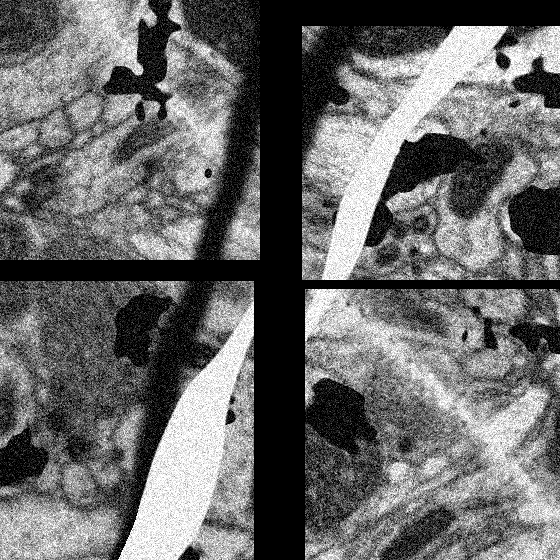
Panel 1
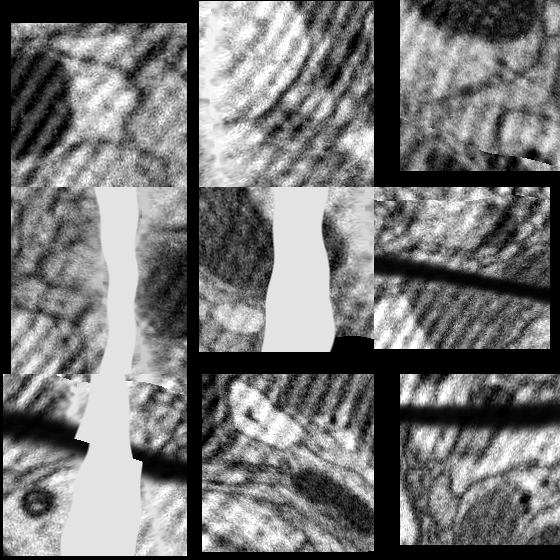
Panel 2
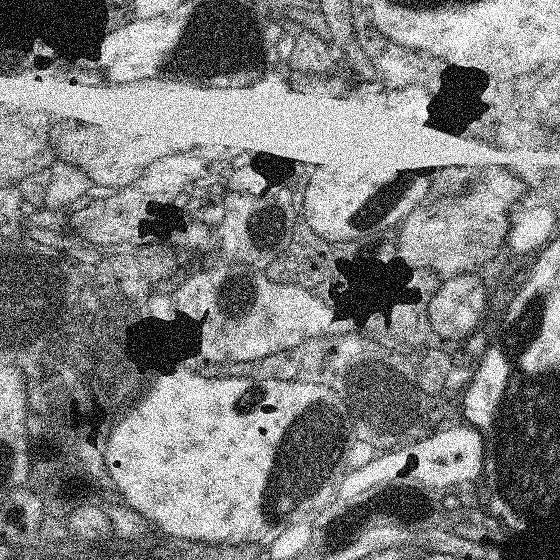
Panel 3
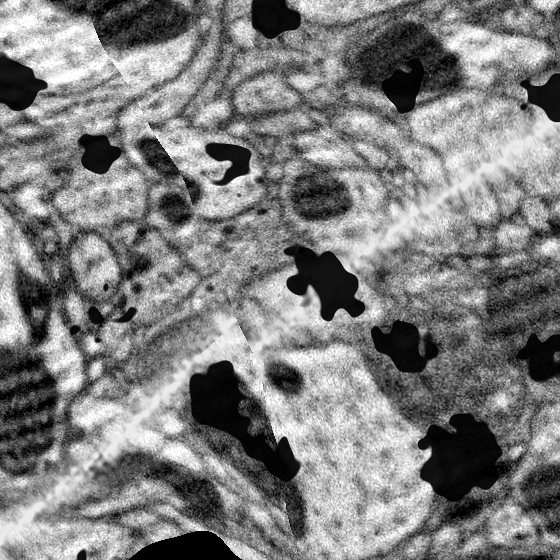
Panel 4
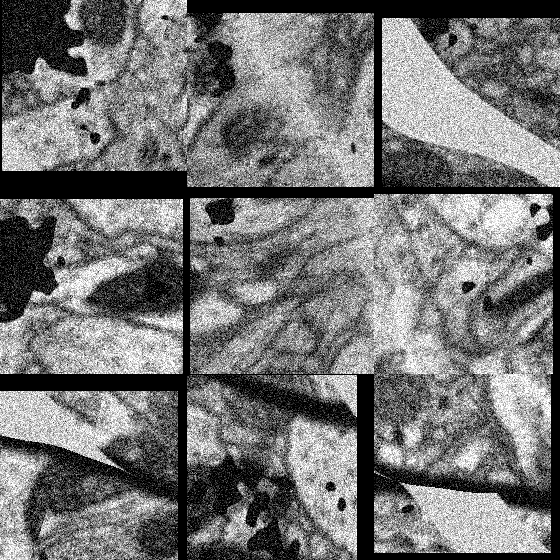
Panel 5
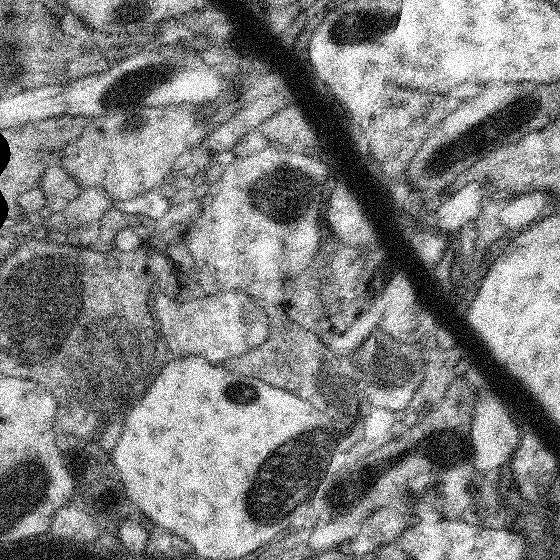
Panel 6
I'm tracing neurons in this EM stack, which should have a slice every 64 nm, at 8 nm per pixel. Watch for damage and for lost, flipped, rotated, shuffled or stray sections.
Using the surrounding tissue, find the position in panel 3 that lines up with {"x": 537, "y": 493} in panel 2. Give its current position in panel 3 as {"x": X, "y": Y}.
{"x": 331, "y": 364}

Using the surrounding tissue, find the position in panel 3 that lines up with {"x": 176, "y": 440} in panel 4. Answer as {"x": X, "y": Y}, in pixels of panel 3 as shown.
{"x": 354, "y": 472}

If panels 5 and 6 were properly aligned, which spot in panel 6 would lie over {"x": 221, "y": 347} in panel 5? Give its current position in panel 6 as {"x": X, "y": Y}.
{"x": 221, "y": 116}

